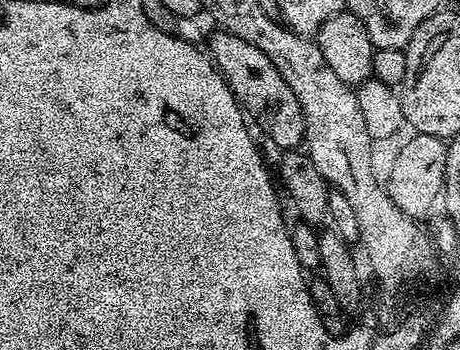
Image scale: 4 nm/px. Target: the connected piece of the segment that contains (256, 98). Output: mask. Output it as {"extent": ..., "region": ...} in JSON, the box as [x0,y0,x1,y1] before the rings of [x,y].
{"extent":[209,33,307,151],"region":[[[215,33],[219,34],[211,38],[209,57],[235,93],[235,101],[246,111],[252,123],[255,121],[257,125],[263,126],[264,132],[280,146],[280,151],[296,149],[304,141],[307,129],[301,104],[297,104],[297,96],[293,96],[293,88],[281,80],[281,72],[273,68],[269,56],[265,56],[261,48],[249,44],[249,40],[238,38],[236,34]]]}

